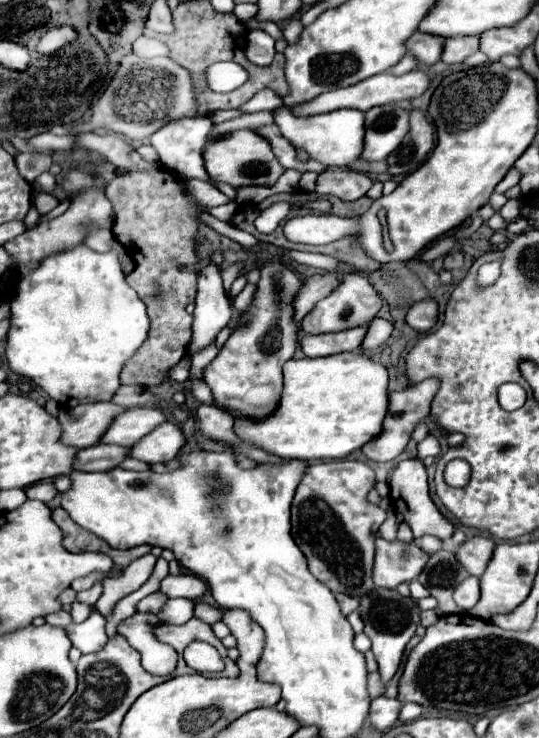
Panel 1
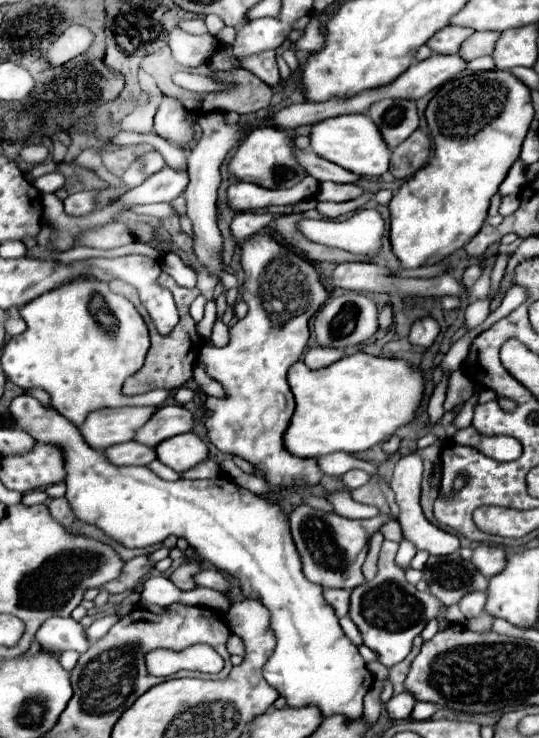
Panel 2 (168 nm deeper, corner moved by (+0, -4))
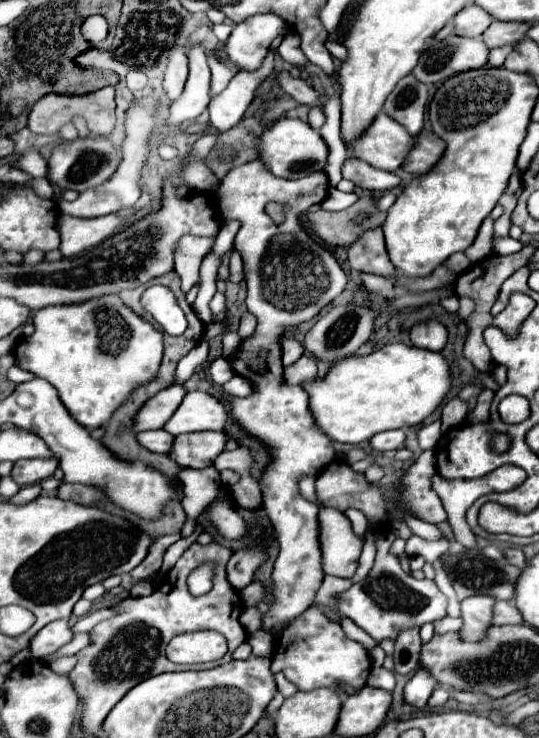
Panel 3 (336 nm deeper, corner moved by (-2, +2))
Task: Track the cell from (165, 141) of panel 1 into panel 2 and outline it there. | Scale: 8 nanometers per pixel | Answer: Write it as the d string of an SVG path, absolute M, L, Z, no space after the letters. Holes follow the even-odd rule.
M163 98L157 114L155 114L155 132L171 144L187 148L195 134L195 122L187 118L185 108L175 98Z

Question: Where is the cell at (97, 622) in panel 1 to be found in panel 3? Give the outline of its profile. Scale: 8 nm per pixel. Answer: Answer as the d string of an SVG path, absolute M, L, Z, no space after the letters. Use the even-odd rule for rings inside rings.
M57 620L47 624L45 628L41 628L35 638L31 640L31 652L33 658L41 660L43 656L49 656L53 652L57 652L63 644L67 644L73 638L73 632L69 628L67 620Z

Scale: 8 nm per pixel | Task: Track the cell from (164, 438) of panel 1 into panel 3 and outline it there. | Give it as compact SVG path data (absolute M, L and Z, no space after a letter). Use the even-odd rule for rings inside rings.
M193 432L175 438L171 458L183 468L207 468L225 450L227 436L223 432Z

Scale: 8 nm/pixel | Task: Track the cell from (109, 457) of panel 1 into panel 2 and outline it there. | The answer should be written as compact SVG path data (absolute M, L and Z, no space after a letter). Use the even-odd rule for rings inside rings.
M123 442L109 446L105 450L105 456L115 466L145 466L155 460L155 450L139 442Z

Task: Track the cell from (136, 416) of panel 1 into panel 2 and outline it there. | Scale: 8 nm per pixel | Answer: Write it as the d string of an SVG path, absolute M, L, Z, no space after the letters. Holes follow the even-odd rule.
M179 404L159 406L157 412L153 412L153 418L149 418L141 428L137 428L137 436L133 440L137 440L139 444L157 446L165 438L191 432L191 428L193 428L193 416L185 406Z

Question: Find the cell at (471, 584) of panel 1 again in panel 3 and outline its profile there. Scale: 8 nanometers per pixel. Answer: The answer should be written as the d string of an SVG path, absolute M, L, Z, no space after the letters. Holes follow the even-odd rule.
M471 596L461 602L463 626L459 636L463 636L465 642L479 642L487 636L493 618L493 604L495 598L491 596Z

